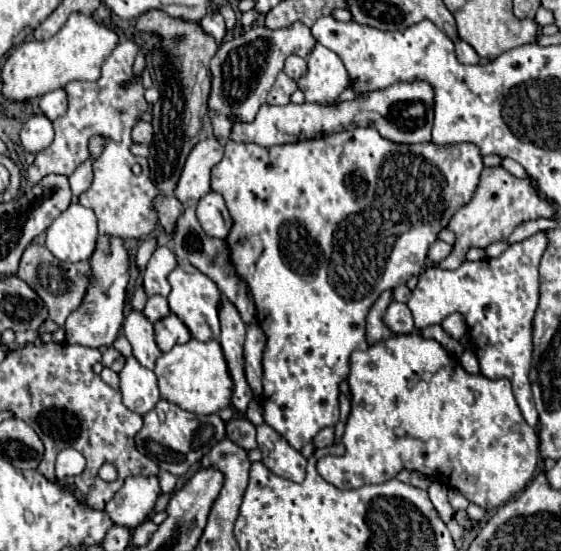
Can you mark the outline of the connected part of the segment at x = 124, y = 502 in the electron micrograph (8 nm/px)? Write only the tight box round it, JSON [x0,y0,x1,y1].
[105,476,159,528]

